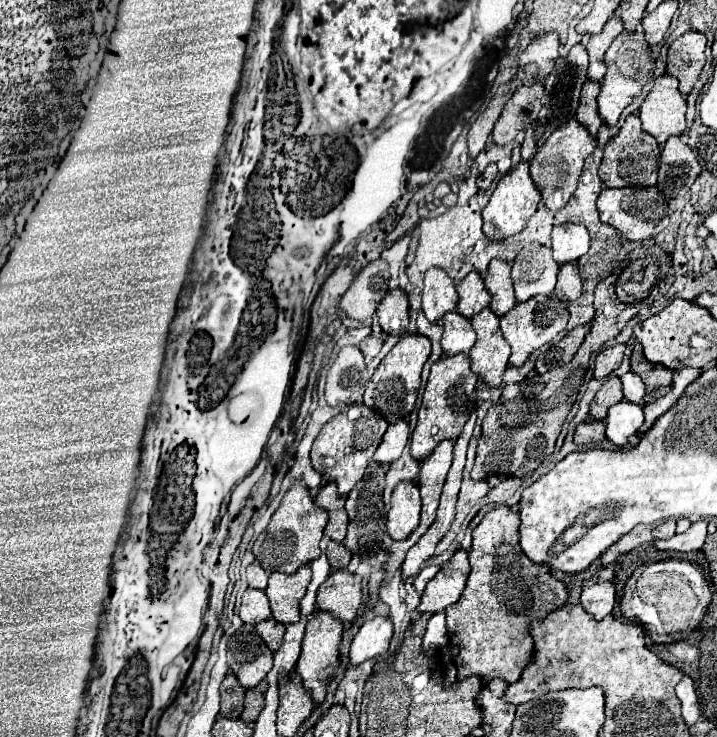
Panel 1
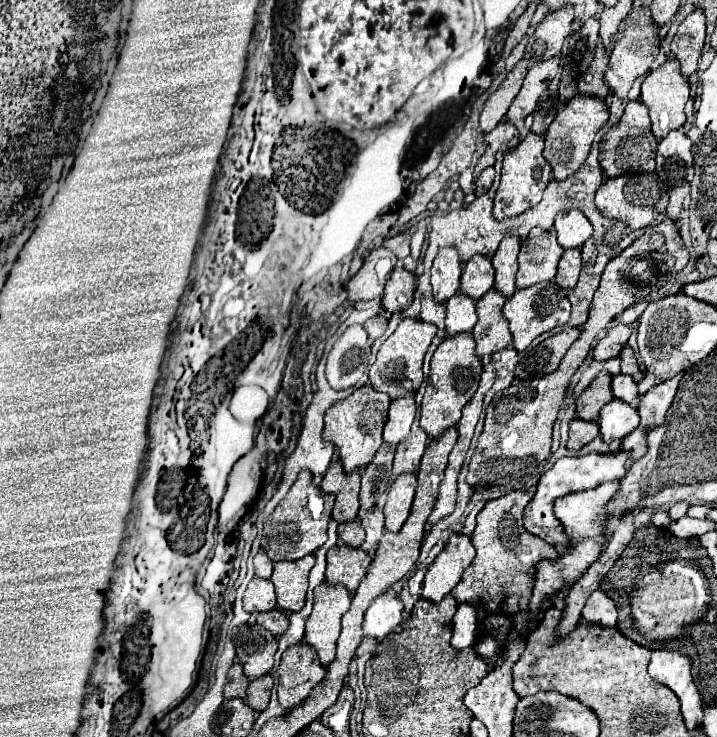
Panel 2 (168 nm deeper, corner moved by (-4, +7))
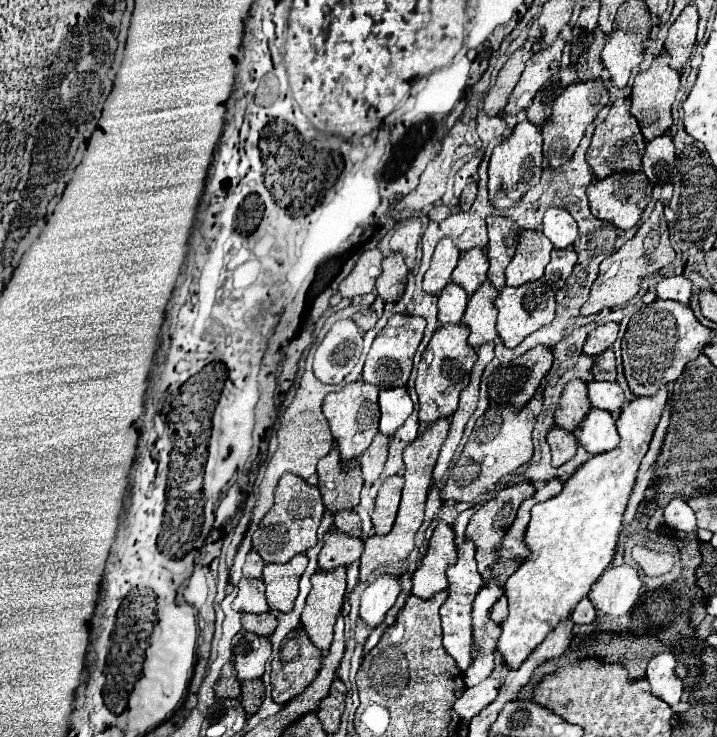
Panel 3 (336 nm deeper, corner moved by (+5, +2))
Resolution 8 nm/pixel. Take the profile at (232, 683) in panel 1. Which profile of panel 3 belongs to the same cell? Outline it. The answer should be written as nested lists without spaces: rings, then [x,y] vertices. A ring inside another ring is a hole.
[[[227,662],[223,666],[221,676],[215,682],[215,694],[217,694],[217,698],[239,698],[241,682],[237,680],[237,670],[235,670],[233,662]]]

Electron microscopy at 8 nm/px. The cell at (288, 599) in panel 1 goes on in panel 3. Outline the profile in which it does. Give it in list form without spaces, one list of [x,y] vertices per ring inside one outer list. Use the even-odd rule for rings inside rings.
[[[297,554],[285,564],[267,564],[263,570],[265,596],[269,608],[289,612],[297,598],[299,578],[307,568],[307,556]]]

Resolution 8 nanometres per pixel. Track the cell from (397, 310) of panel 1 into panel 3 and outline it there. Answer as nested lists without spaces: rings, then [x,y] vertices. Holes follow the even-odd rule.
[[[391,252],[383,258],[383,272],[377,278],[377,292],[385,302],[397,302],[403,296],[405,280],[407,280],[407,266],[399,252]]]

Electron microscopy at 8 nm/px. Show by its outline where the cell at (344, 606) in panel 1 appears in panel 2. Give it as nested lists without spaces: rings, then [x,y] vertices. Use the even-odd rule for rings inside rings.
[[[338,543],[328,551],[328,565],[326,565],[326,583],[328,585],[342,585],[350,593],[354,593],[364,579],[370,555],[362,549],[346,547],[344,543]]]

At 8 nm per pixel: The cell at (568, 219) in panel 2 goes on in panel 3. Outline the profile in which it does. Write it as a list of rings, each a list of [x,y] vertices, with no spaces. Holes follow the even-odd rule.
[[[553,206],[543,216],[543,234],[555,248],[569,248],[577,238],[577,222],[565,208]]]

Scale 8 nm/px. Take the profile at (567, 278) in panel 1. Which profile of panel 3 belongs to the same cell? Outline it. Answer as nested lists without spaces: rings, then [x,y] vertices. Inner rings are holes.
[[[571,248],[553,250],[551,262],[549,262],[547,268],[545,268],[543,280],[545,280],[553,290],[559,290],[559,288],[565,284],[565,280],[571,276],[575,262],[577,262],[575,250],[571,250]]]

